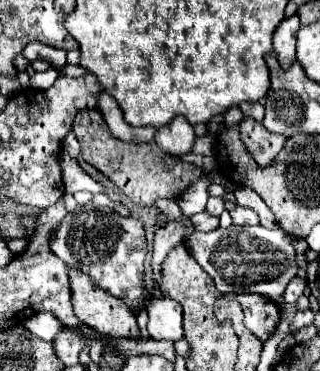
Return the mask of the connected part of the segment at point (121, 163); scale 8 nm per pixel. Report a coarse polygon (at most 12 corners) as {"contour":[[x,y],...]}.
{"contour":[[97,108],[73,132],[85,162],[137,206],[177,196],[199,166],[115,138]]}

